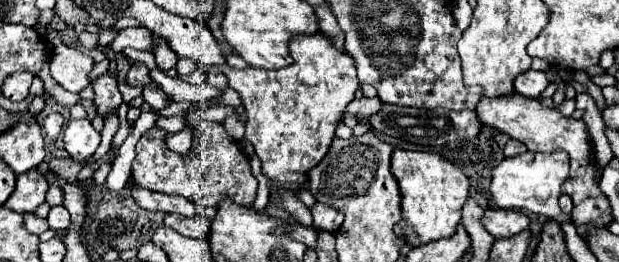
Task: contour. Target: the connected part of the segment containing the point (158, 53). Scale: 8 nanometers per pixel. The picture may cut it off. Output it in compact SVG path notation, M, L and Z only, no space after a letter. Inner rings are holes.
M163 43L163 45L159 45L159 47L155 49L155 63L157 63L157 67L159 67L161 71L173 69L175 63L177 63L177 59L179 59L179 57L173 53L173 49L169 49L167 43Z

